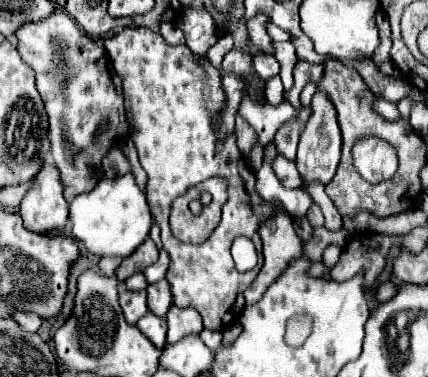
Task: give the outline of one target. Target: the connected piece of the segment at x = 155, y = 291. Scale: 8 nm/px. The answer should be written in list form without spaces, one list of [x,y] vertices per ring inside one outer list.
[[[162,279],[150,285],[146,291],[148,291],[148,309],[158,317],[166,317],[168,309],[172,307],[172,293],[168,281]]]

